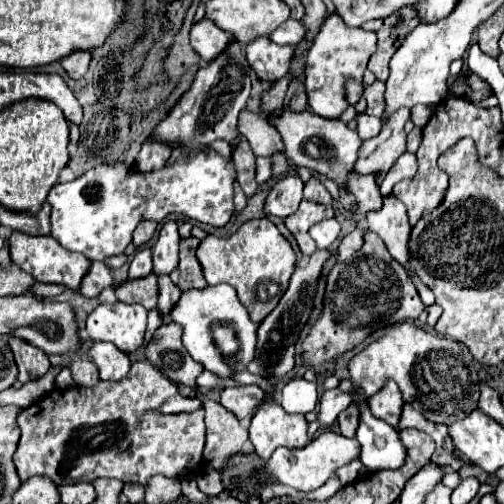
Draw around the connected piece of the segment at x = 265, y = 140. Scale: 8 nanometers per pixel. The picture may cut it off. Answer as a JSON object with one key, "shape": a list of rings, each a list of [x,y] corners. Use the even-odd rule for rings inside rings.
{"shape":[[[242,110],[238,130],[248,138],[256,156],[270,156],[276,150],[282,152],[282,140],[278,136],[278,130],[268,122],[268,118]]]}

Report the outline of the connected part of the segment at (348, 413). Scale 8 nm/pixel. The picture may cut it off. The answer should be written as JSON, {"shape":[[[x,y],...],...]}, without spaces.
{"shape":[[[350,404],[344,412],[340,412],[338,416],[338,426],[342,436],[354,436],[354,428],[358,428],[358,408],[354,404]]]}

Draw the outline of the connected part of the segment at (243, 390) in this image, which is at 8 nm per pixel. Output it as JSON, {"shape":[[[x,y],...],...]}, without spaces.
{"shape":[[[250,384],[250,386],[230,386],[230,388],[220,388],[220,404],[234,412],[238,418],[244,418],[246,414],[252,414],[256,406],[264,398],[264,390]]]}

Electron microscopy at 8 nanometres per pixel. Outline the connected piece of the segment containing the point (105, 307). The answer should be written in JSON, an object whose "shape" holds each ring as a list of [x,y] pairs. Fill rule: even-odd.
{"shape":[[[100,304],[86,320],[92,340],[112,342],[122,352],[134,352],[144,344],[148,310],[142,304]]]}

